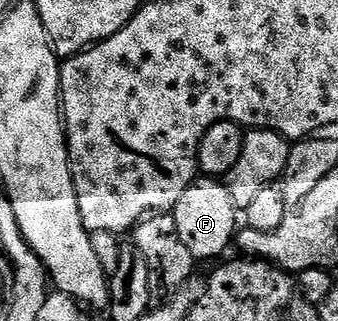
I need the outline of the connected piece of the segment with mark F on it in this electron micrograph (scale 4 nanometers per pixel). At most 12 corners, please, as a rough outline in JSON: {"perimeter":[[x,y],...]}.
{"perimeter":[[197,178],[170,215],[182,246],[212,260],[237,235],[238,210],[216,178]]}

